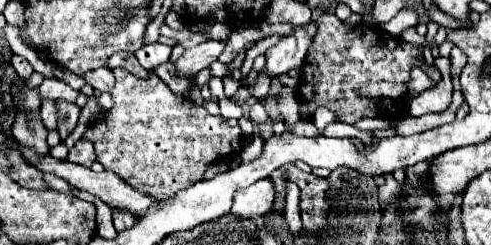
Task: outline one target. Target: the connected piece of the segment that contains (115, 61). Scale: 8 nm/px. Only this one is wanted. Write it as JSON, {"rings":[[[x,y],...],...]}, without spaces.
{"rings":[[[119,52],[110,57],[107,63],[108,69],[123,67],[133,75],[146,79],[150,75],[150,71],[144,69],[137,61],[134,54]]]}

